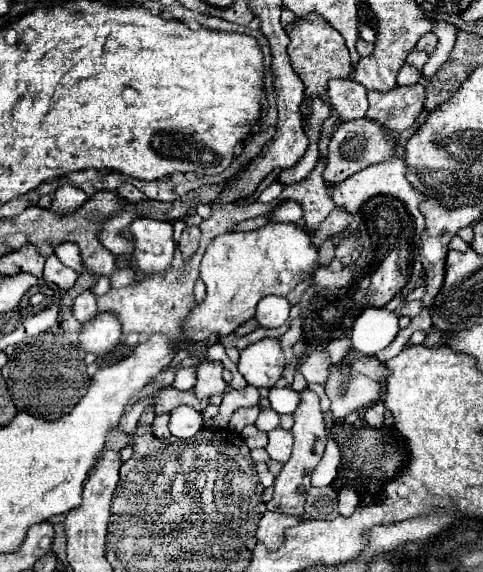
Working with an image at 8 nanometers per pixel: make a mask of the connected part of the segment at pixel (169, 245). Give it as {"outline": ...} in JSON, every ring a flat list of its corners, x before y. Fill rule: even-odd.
{"outline":[[138,218,130,224,130,230,134,238,134,262,138,270,154,274,170,268,174,256,170,222]]}

